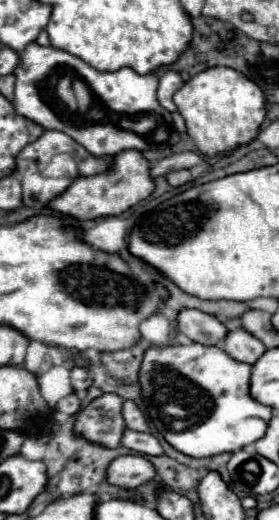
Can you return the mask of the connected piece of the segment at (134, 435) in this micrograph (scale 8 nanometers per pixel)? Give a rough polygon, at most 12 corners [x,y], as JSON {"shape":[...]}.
{"shape":[[125,430],[123,446],[147,456],[163,456],[149,432]]}

